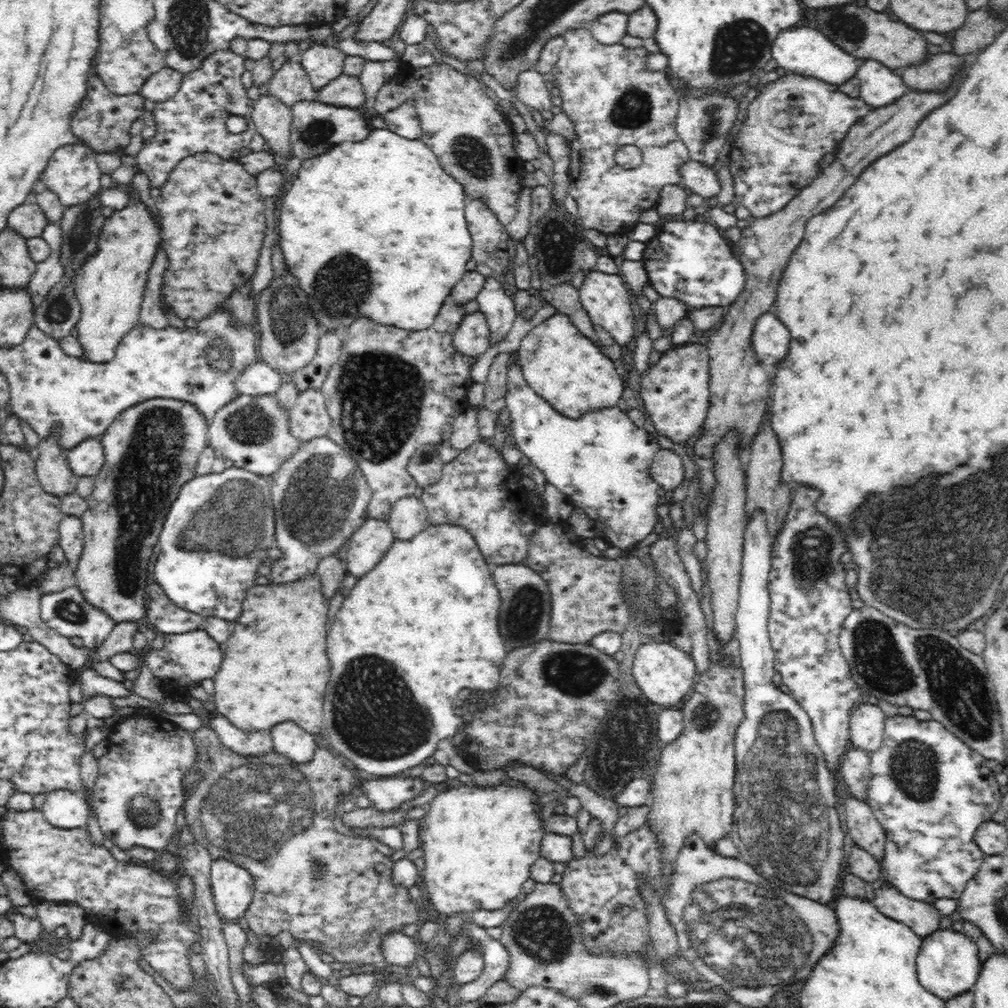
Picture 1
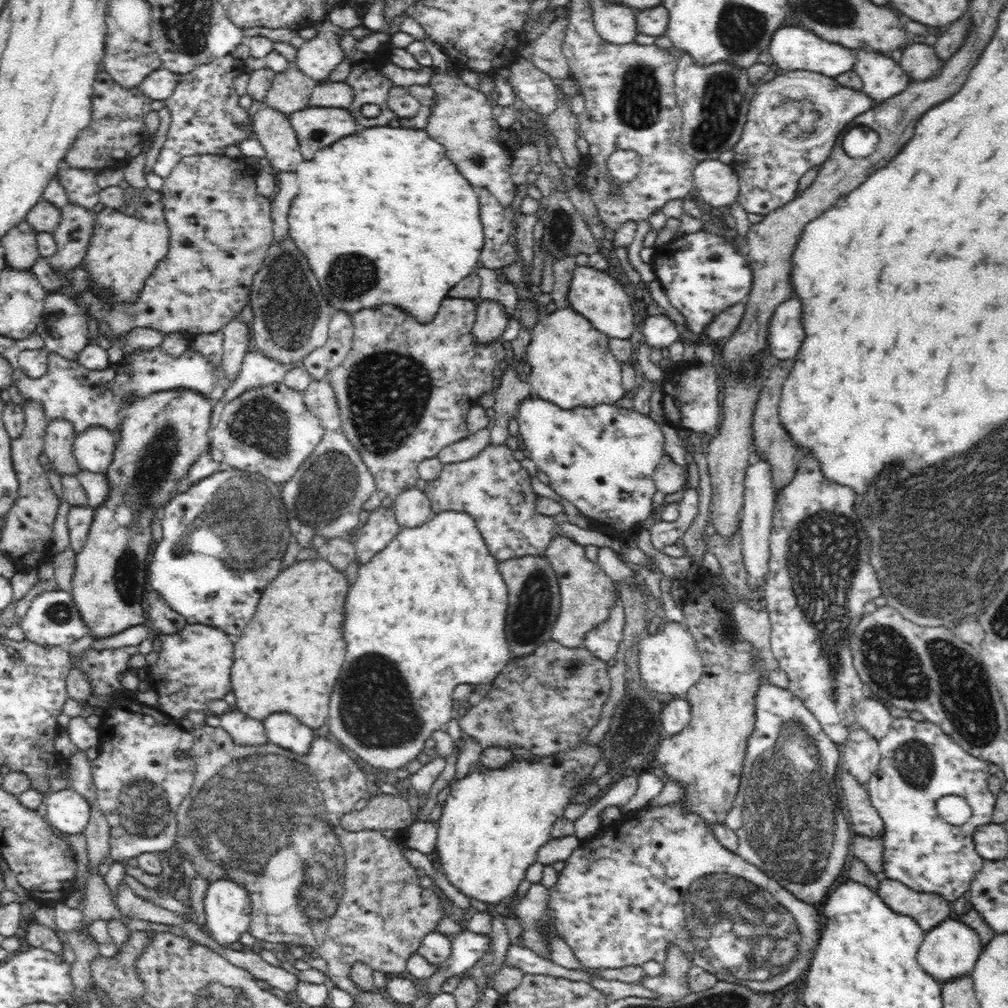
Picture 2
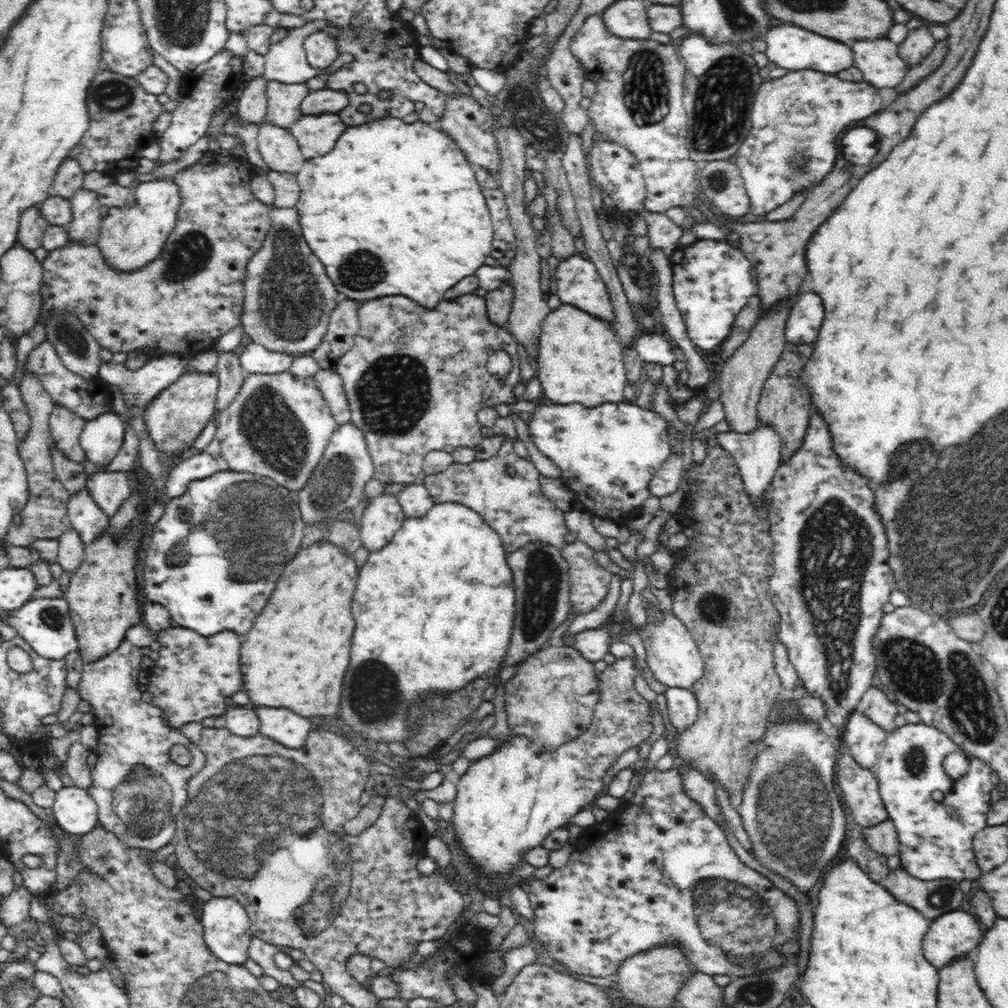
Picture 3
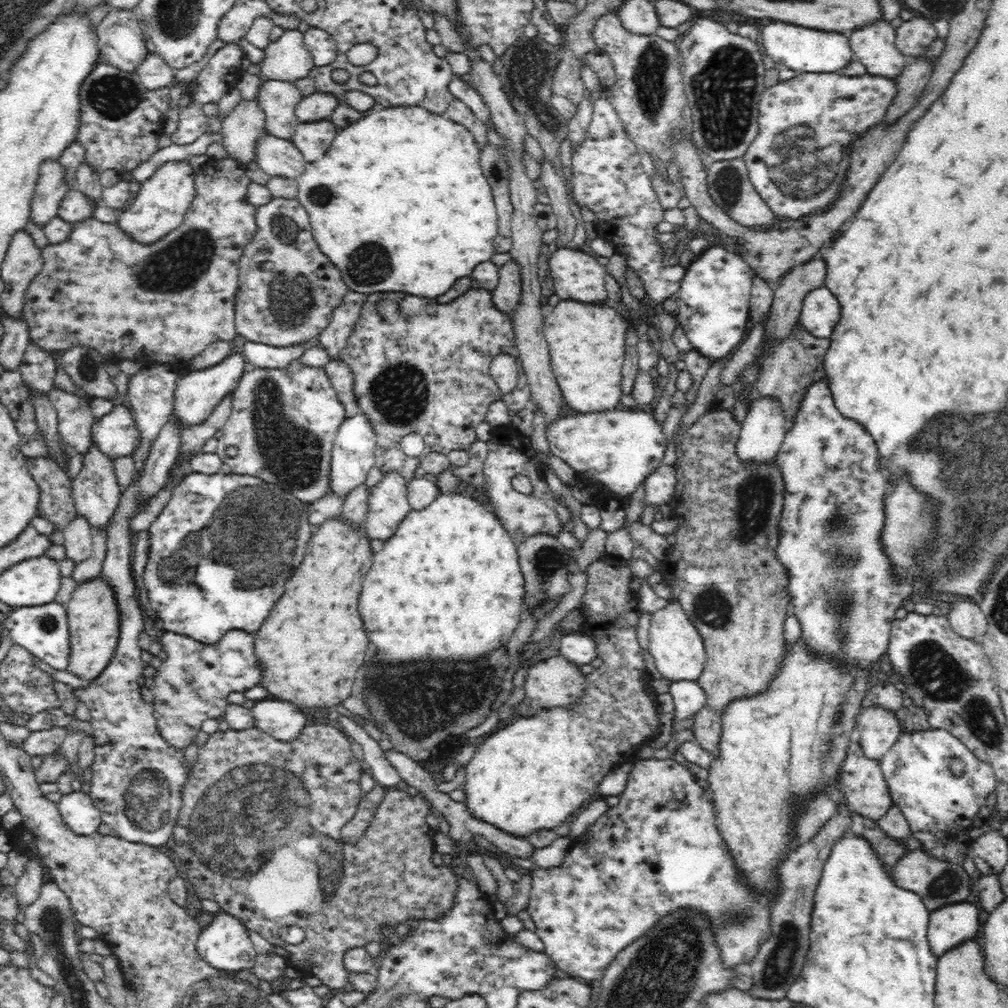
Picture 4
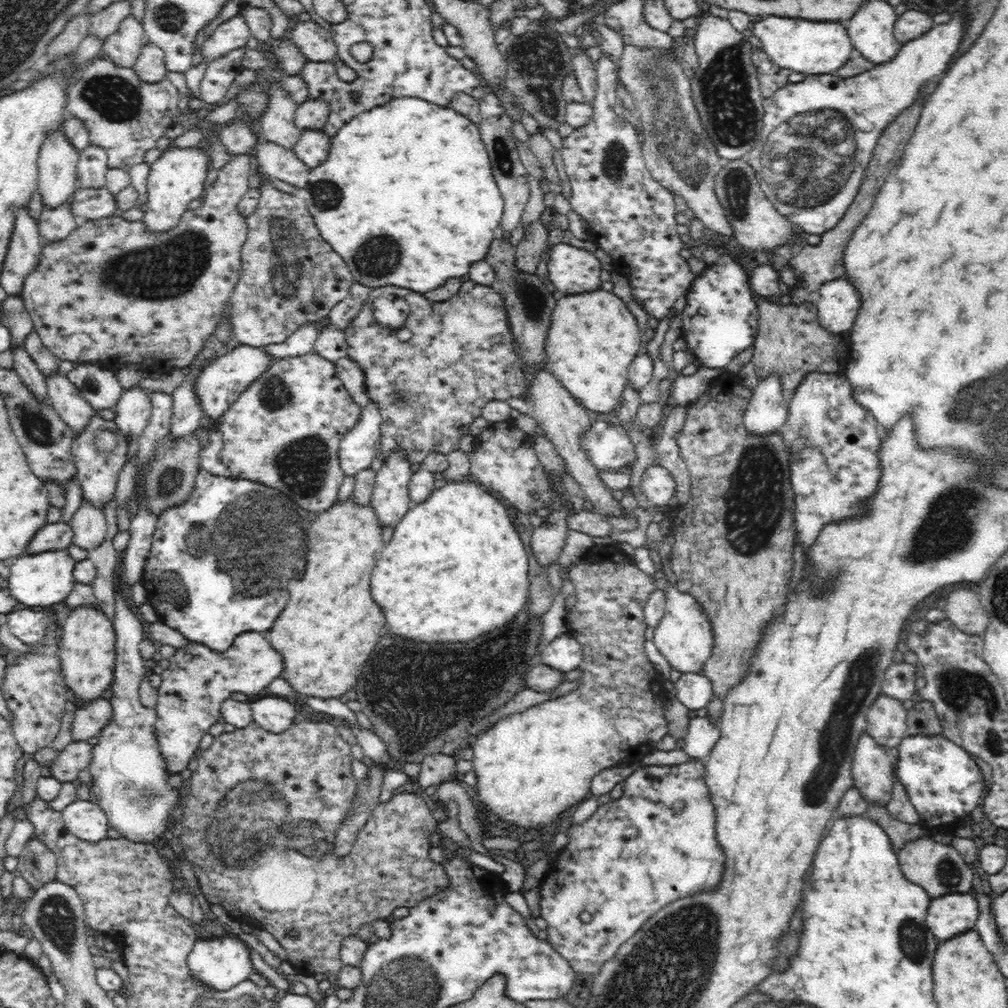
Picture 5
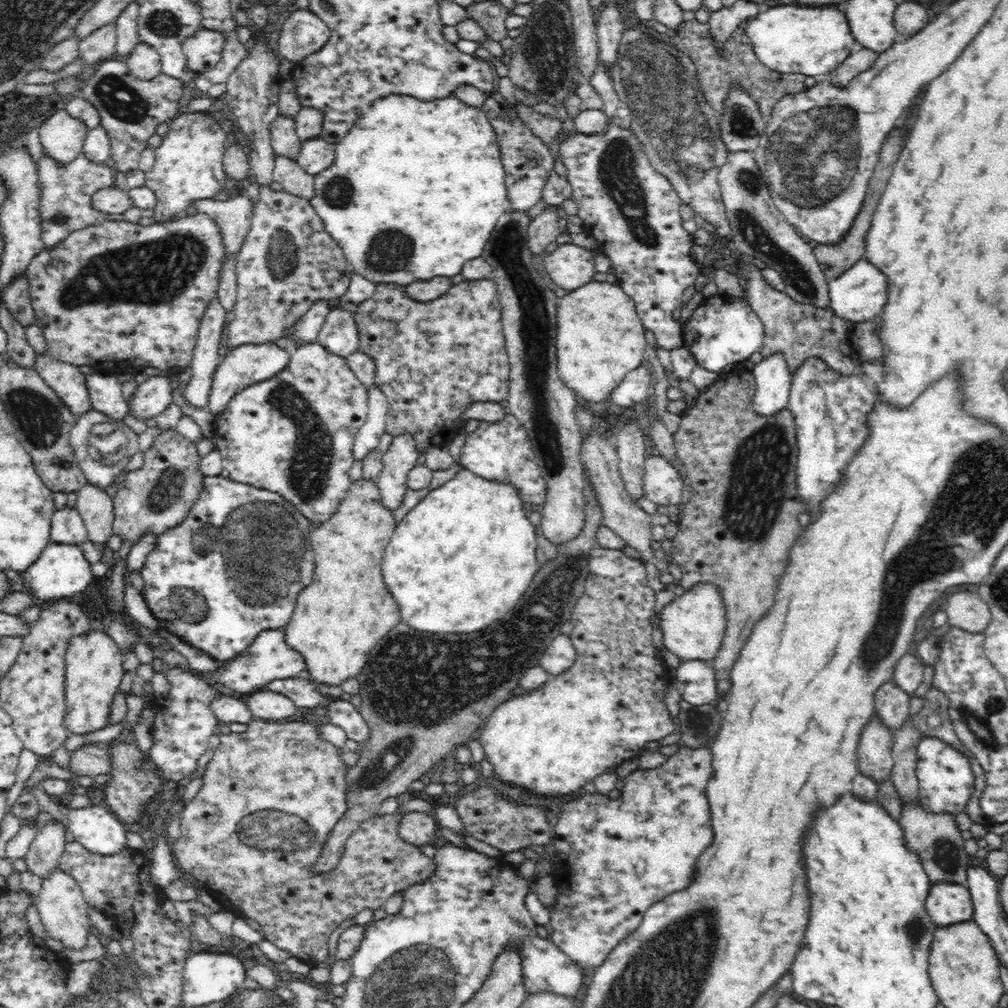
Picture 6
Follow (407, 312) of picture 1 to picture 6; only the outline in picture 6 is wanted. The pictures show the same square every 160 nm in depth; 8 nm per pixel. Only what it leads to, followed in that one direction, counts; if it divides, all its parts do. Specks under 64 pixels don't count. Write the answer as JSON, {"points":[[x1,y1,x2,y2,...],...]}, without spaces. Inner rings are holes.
{"points":[[388,95,375,100,343,139,335,144,334,162,330,168,314,176,315,193,309,203,323,220,326,232,331,234,334,243,343,250,345,260,353,267,355,274,372,283,391,283,404,287,418,280,430,280,434,276,454,277,462,272,464,262,482,257,488,236,492,234,500,216,506,212,507,188,504,175,496,133,483,110,468,106,452,95,431,101,406,95]]}

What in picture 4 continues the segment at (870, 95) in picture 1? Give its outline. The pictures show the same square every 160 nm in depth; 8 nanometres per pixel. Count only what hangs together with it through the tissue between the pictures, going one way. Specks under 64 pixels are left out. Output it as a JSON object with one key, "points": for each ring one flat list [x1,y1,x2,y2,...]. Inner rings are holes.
{"points":[[880,18,848,34,854,59,866,67,867,74,896,78,909,61,896,46,896,29]]}

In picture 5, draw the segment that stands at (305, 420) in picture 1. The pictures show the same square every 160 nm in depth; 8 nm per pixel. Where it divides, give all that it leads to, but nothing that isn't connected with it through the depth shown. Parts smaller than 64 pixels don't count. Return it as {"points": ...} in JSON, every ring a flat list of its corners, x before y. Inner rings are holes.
{"points":[[348,356,340,358,335,364,338,378,342,385,346,387,348,394,356,401,356,404,362,406,368,405,370,400,366,391,366,377,364,377,363,368,350,359]]}

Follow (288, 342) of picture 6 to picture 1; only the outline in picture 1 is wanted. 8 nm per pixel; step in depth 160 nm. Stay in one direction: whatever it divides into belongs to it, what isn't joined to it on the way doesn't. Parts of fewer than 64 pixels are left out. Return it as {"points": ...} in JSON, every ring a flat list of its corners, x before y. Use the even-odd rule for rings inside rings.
{"points":[[256,361,254,364,246,366,238,375,234,382,237,396,274,396,285,380,283,375,264,361]]}

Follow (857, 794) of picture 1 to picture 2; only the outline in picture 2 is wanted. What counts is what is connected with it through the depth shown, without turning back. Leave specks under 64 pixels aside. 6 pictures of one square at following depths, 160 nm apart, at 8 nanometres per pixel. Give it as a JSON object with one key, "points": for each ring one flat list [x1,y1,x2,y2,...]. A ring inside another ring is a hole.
{"points":[[856,728,839,748,842,768,859,780,860,784,867,785,880,765,879,742,866,730]]}

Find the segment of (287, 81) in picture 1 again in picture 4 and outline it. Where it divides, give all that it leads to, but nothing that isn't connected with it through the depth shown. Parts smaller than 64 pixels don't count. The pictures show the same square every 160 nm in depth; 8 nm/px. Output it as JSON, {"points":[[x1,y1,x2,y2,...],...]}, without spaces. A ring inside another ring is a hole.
{"points":[[264,80,256,99,264,111,265,134,291,140,299,123,295,108,303,97,294,83]]}

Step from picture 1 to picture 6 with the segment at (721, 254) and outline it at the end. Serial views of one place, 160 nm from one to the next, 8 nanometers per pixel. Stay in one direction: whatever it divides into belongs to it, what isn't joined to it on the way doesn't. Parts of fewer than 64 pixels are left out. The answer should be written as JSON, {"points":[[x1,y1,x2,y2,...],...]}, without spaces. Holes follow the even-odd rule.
{"points":[[718,294,706,297,694,314,683,325,683,346,696,359,698,365,710,372,725,374,734,363,744,361,761,350,764,325,749,307,748,299,734,299]]}

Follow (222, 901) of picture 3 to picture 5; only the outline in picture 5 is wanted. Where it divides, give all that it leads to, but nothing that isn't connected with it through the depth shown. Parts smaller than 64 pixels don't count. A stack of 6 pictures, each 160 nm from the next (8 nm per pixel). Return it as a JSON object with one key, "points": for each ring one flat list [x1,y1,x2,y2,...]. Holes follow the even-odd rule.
{"points":[[227,932,220,937,198,938,187,958,190,973,196,981,200,981,204,987,210,987,214,991,235,990,238,988,238,984,255,971,248,948,249,946,242,939]]}

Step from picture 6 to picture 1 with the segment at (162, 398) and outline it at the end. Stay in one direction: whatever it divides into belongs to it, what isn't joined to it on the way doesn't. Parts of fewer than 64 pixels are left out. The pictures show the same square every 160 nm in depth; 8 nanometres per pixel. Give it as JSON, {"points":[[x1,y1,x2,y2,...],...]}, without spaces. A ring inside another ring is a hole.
{"points":[[99,437,82,440,66,452,67,461,72,472,80,476,95,477,103,468,105,461,103,444]]}

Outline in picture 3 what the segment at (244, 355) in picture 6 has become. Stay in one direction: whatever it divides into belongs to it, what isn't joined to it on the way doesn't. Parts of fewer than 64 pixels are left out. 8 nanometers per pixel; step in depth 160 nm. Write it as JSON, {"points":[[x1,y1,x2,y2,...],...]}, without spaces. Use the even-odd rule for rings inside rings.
{"points":[[186,371,182,375,176,383,164,388,141,412,141,418,156,448,170,458,183,458,190,454,190,446,216,412,215,400,220,386,217,373]]}

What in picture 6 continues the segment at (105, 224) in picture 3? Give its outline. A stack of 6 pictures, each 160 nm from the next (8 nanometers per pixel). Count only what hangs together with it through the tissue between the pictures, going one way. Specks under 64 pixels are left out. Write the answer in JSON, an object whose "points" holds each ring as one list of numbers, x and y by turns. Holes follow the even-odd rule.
{"points":[[187,112,176,116,168,126,169,131,163,136,162,144,155,148,155,163,150,171,145,172,145,185,156,195,156,204,152,210,156,223,170,221,176,214,186,211,194,200,211,199,220,194,228,182,226,171,223,169,227,130,220,127,219,121,212,114]]}

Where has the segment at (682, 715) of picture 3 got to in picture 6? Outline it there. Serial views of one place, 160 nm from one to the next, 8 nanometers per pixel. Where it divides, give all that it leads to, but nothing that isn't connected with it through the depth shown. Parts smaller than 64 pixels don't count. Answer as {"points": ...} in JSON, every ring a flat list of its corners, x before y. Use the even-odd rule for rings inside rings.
{"points":[[686,660,681,661,676,672,673,672,672,679,682,699,692,706,700,706,718,700,714,675,715,670,710,662]]}

